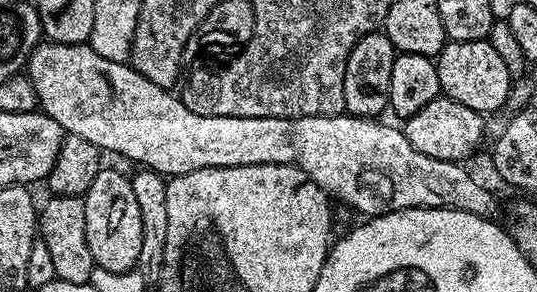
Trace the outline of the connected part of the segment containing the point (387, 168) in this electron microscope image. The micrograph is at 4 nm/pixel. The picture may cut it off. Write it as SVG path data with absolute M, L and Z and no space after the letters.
M50 41L44 42L42 45L34 48L34 51L31 53L29 57L29 78L33 81L35 88L37 89L37 95L39 97L39 104L41 106L42 114L49 116L53 121L57 121L57 125L61 128L66 134L76 135L77 137L85 137L85 141L89 141L93 145L97 145L99 147L100 152L107 153L107 151L112 151L115 155L124 155L127 159L132 159L133 162L137 163L140 168L147 168L151 171L159 172L160 175L164 177L174 177L177 175L184 175L185 173L193 173L197 169L209 169L210 167L244 167L245 165L261 165L262 163L290 163L294 164L294 166L300 167L301 170L305 172L306 175L309 176L310 179L317 181L319 187L323 188L324 191L330 193L332 196L339 196L347 201L351 201L352 205L356 207L359 211L364 211L364 216L374 217L376 215L381 215L385 211L404 211L405 209L413 209L414 207L448 207L449 209L453 209L454 211L464 211L465 213L473 213L477 217L481 217L482 219L490 219L499 224L500 227L503 228L504 231L514 231L517 227L517 221L513 217L513 209L506 202L503 204L501 200L498 199L497 196L494 195L493 192L490 191L487 187L482 187L481 184L478 183L477 180L474 179L473 176L470 175L469 172L466 171L463 167L458 167L458 162L449 160L449 159L434 159L433 157L429 157L425 153L421 153L417 149L413 149L413 145L409 145L409 141L403 135L402 130L395 129L395 131L391 131L391 127L387 123L379 123L383 121L376 121L371 117L360 117L357 115L352 115L350 113L344 113L341 115L314 115L313 117L301 117L300 119L254 119L253 117L205 117L204 115L198 115L197 113L193 113L193 109L189 109L186 105L186 102L182 98L179 99L175 96L175 93L172 93L170 90L165 88L161 88L153 83L153 81L149 81L140 71L135 70L134 66L128 65L126 62L118 63L117 61L109 61L105 60L105 58L101 57L100 54L95 52L92 47L89 45L84 45L78 43L77 45L65 45L64 43L52 43Z

